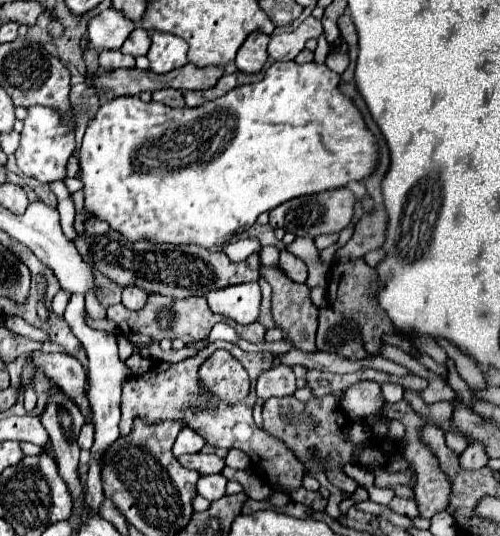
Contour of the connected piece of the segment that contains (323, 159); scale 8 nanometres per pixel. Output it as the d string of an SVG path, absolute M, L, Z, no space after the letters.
M275 61L267 71L265 77L259 83L253 85L241 85L231 89L227 95L205 101L199 107L183 107L183 109L171 109L163 103L155 101L141 101L139 97L115 97L113 101L107 101L99 107L95 117L87 123L83 143L81 143L81 155L79 155L79 179L83 181L83 197L85 197L85 211L95 215L97 219L103 219L109 223L111 229L119 231L125 239L131 241L151 241L151 243L171 243L171 245L183 245L193 243L201 245L205 249L211 249L215 245L227 243L239 229L249 229L257 217L263 211L271 211L273 207L299 197L299 195L313 195L327 189L337 189L347 185L349 181L361 181L363 177L371 175L377 163L377 145L373 135L363 123L361 113L357 107L339 91L339 75L331 71L327 65L321 63L295 63L295 61Z

